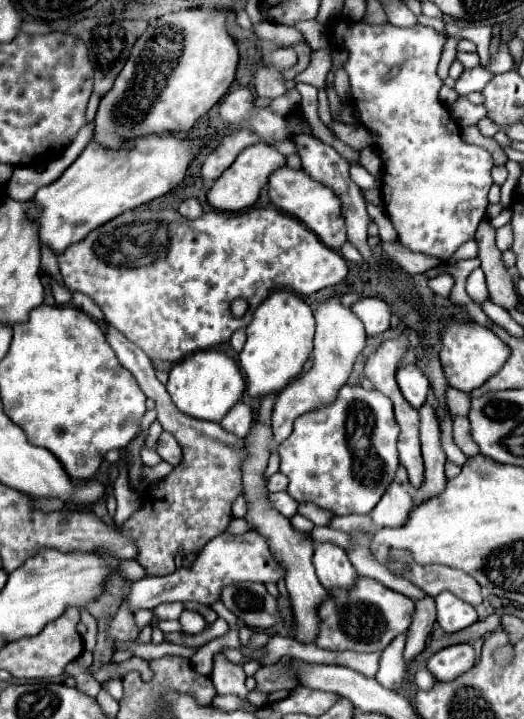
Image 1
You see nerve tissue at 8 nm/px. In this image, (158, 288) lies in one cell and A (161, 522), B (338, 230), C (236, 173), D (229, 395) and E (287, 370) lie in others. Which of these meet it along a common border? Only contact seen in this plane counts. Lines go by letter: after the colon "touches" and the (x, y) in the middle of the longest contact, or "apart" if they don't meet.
A: touches (131, 341)
B: touches (307, 229)
C: touches (229, 211)
D: touches (192, 353)
E: touches (268, 295)

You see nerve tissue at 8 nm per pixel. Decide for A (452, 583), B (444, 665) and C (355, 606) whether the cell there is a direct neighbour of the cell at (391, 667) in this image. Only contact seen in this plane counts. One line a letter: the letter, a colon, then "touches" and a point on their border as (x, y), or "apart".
A: apart
B: apart
C: touches (393, 640)

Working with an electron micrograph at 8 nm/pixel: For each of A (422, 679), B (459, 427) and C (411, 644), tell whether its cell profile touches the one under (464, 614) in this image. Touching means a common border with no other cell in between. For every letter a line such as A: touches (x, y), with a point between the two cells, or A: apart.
A: apart
B: apart
C: touches (435, 609)

